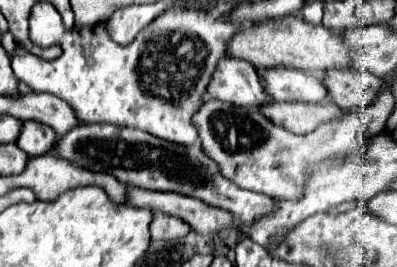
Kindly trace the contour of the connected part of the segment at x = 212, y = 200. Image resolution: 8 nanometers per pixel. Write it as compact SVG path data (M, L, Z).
M83 123L69 129L69 133L65 133L63 137L57 137L57 143L53 145L51 153L59 159L69 159L81 169L109 173L125 185L155 191L177 191L181 195L201 199L213 207L233 213L233 217L241 219L243 223L253 223L255 219L273 209L271 197L245 191L225 179L217 171L217 165L203 153L199 145L181 147L175 143L161 141L139 129L117 127L111 123Z

